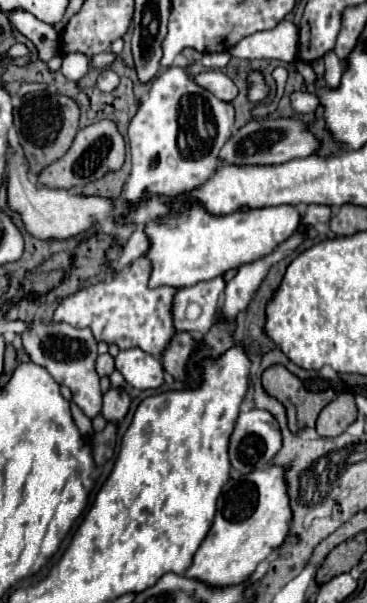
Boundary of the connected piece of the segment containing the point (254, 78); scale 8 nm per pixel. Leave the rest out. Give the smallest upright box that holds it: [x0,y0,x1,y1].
[249,72,267,102]

